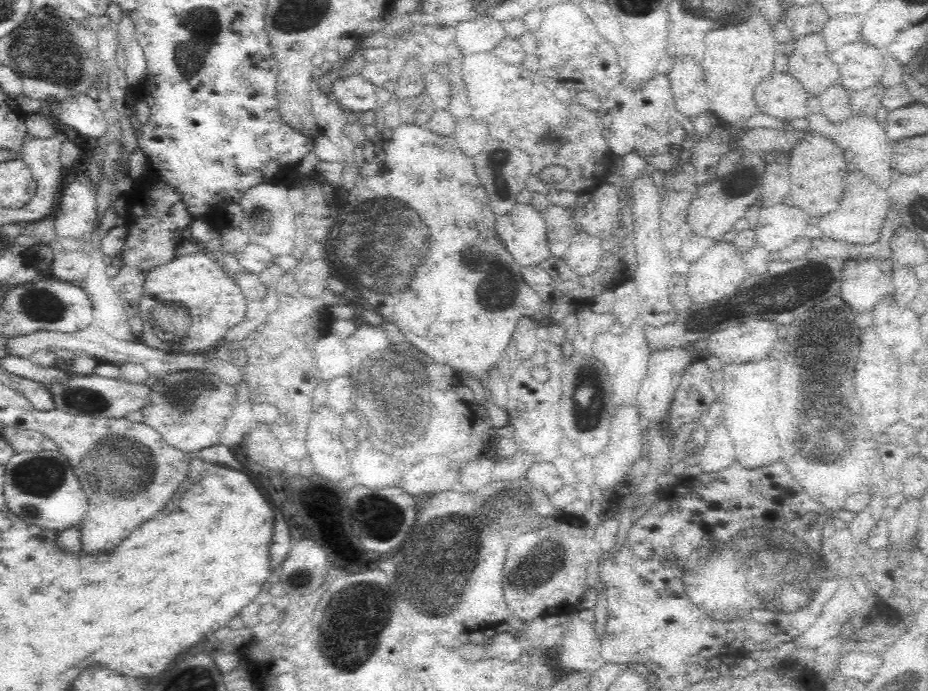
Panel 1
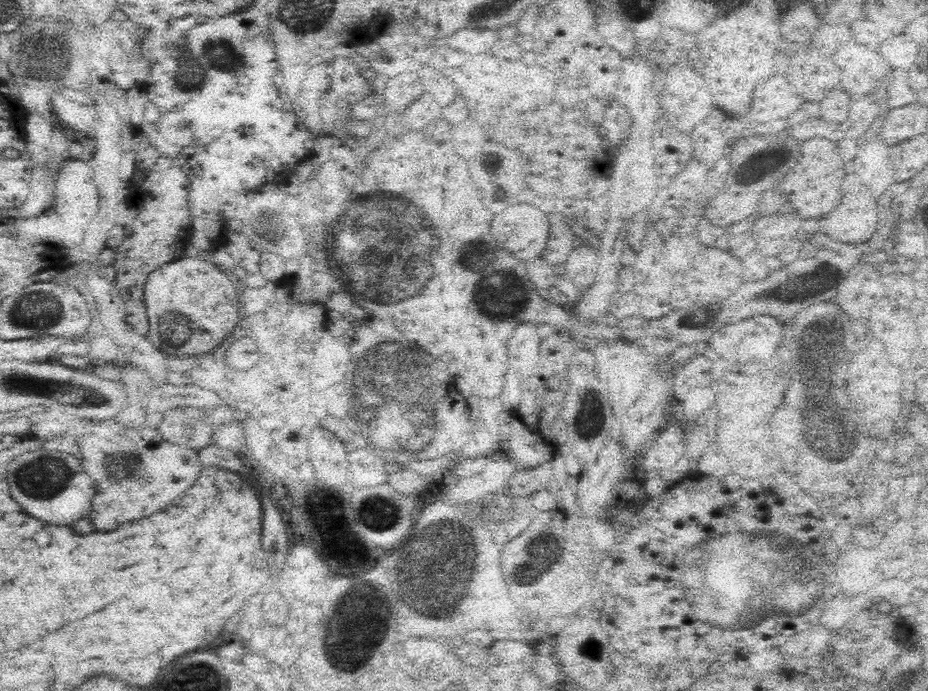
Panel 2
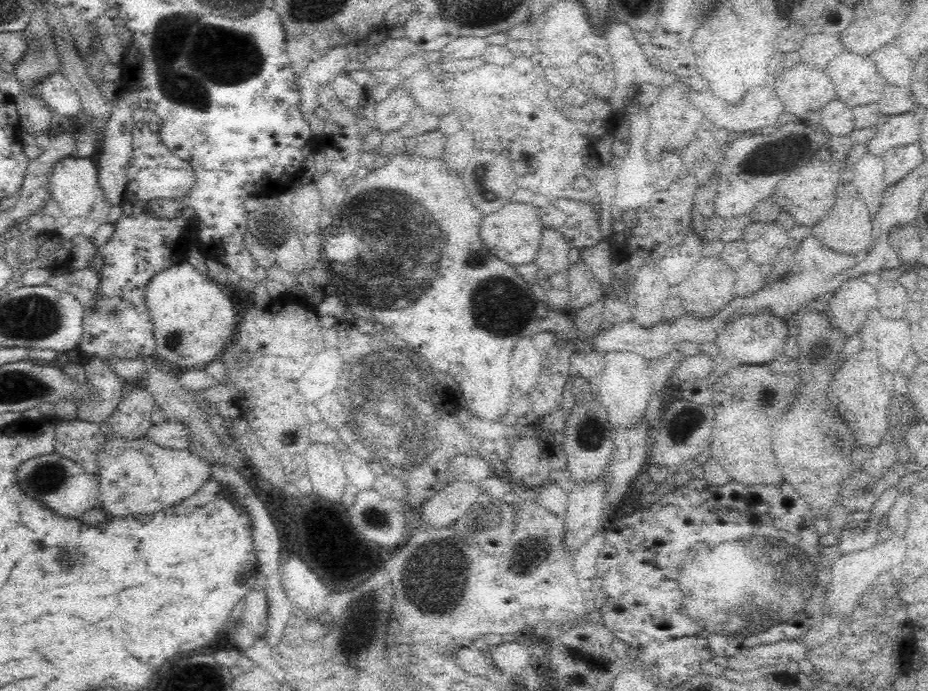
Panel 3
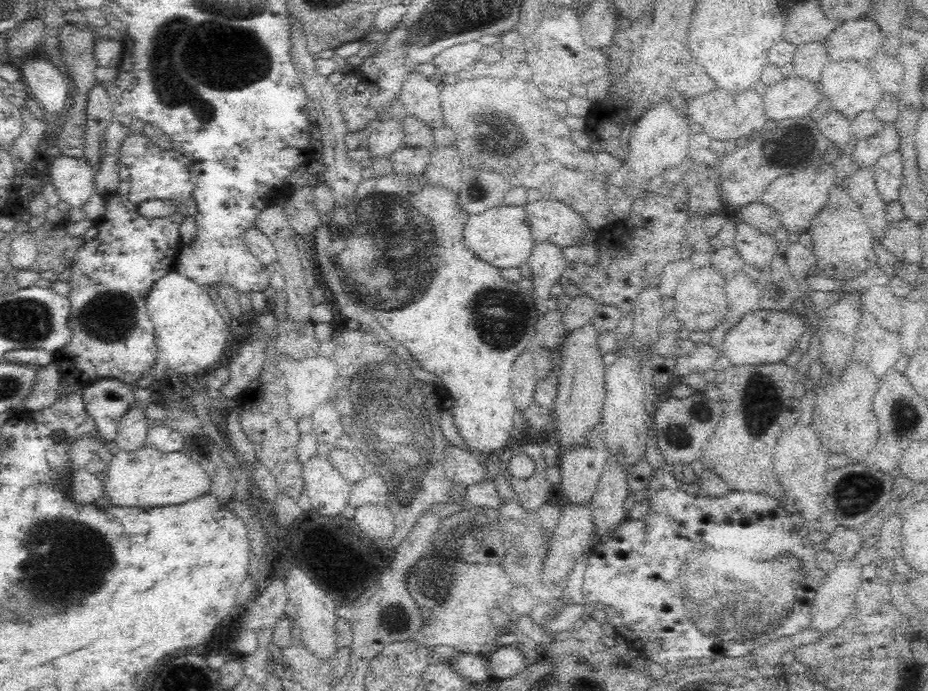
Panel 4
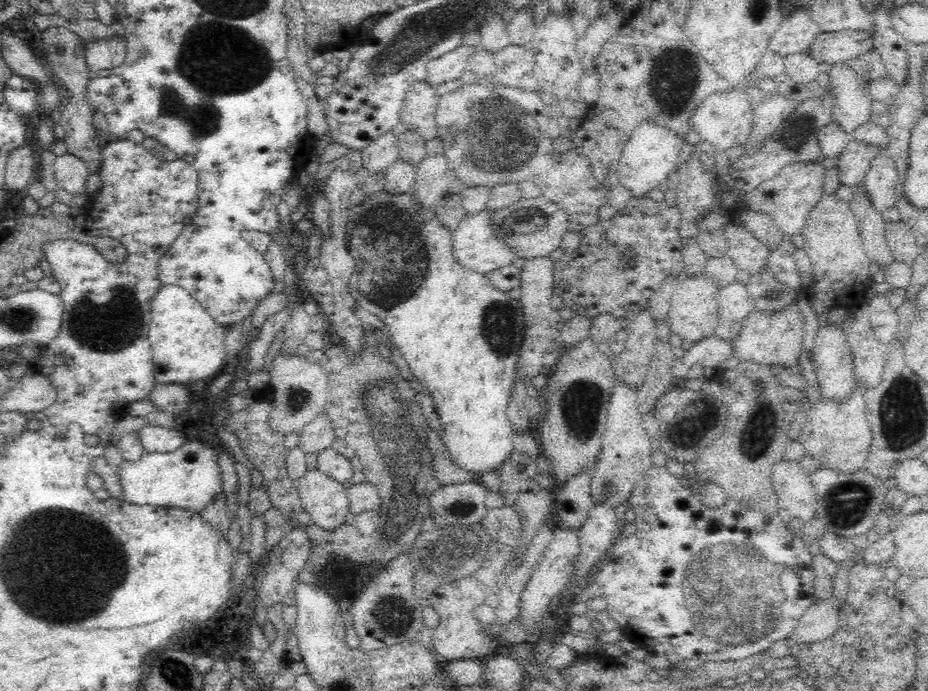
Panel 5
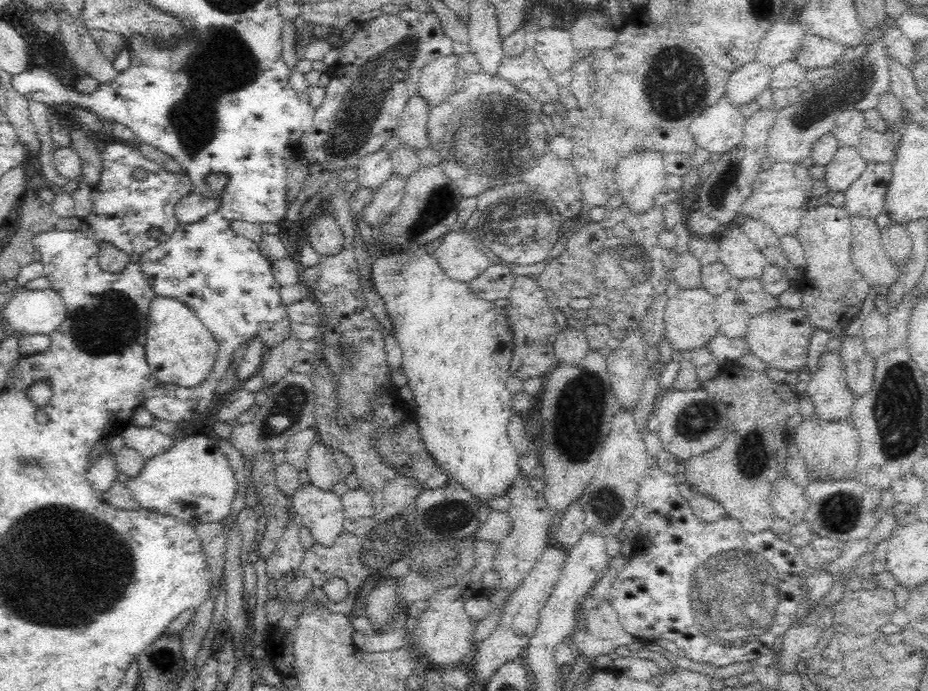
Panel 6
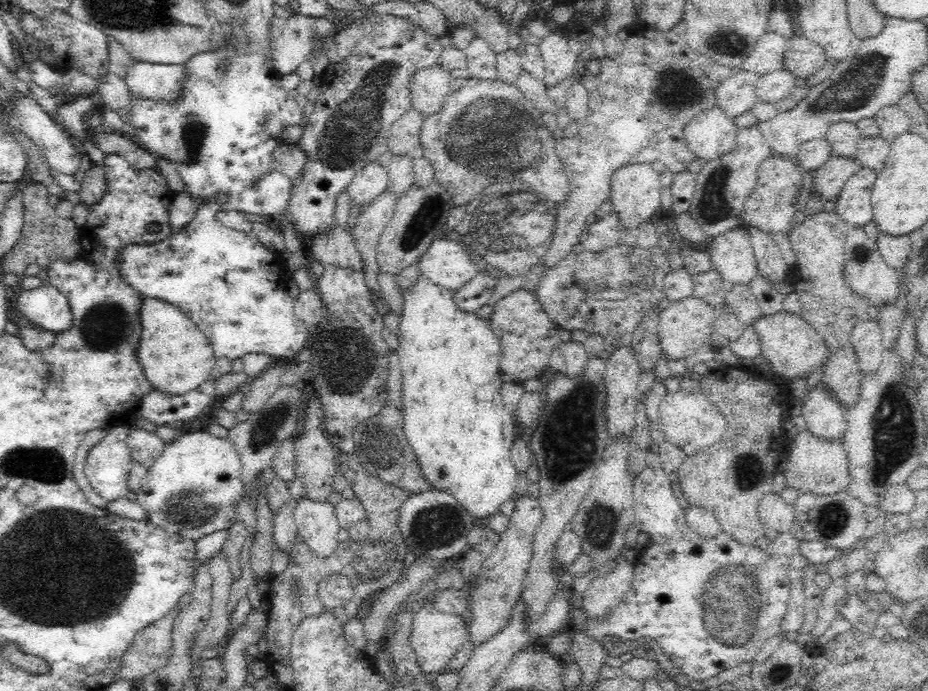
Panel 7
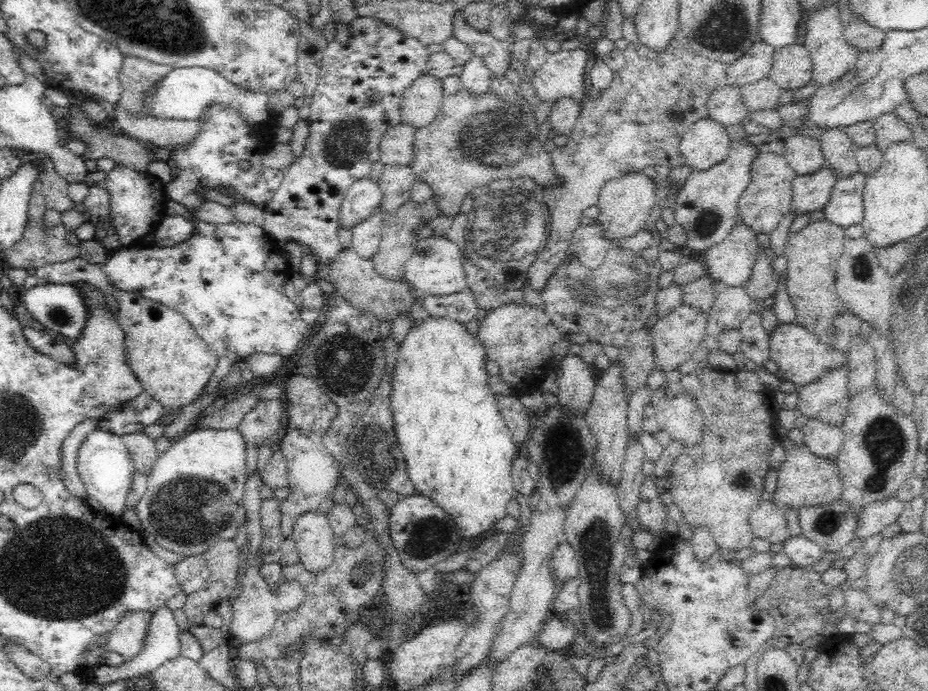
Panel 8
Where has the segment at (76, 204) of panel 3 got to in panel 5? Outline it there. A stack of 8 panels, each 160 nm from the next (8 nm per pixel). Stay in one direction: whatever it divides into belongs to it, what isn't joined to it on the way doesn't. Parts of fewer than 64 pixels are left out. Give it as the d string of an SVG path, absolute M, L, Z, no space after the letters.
M64 153L56 158L53 170L58 188L62 187L64 191L74 196L86 193L86 182L90 175L84 161Z

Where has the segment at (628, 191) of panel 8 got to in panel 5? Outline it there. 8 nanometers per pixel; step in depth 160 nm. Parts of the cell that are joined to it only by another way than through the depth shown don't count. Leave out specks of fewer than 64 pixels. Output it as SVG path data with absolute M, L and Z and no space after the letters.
M644 120L630 135L629 141L621 154L619 164L616 166L617 180L625 189L630 190L632 197L645 197L650 190L659 184L666 182L674 176L677 169L678 156L682 153L682 148L686 144L685 137L676 134L671 128L664 128L652 120Z

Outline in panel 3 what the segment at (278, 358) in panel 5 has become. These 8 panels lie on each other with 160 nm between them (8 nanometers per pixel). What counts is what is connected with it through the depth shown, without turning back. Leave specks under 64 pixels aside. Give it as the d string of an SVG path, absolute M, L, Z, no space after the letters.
M327 345L316 356L315 365L297 382L299 390L313 407L322 398L336 394L343 359L336 346Z

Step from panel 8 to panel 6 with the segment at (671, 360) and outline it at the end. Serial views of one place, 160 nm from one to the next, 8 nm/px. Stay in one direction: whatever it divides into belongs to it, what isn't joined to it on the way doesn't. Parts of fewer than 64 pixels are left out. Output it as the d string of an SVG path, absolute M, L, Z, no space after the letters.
M704 287L680 289L675 296L669 298L664 315L664 334L675 351L692 351L705 346L712 337L718 334L715 323L715 297Z

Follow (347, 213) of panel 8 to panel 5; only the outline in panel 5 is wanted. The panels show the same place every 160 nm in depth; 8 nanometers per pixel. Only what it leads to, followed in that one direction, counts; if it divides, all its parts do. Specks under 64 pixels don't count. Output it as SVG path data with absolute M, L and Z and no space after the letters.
M391 130L371 140L362 150L362 161L371 174L386 174L388 166L400 156L397 134Z

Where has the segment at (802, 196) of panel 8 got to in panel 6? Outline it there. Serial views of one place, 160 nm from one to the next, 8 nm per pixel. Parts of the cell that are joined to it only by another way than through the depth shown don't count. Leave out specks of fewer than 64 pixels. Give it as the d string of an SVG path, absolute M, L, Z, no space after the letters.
M840 147L834 160L826 166L824 178L828 189L844 193L862 176L867 164L856 147Z

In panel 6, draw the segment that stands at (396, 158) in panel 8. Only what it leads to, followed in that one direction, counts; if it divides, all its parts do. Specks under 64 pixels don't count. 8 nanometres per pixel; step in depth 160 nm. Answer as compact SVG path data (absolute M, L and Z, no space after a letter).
M416 92L405 104L404 110L397 120L395 135L412 149L424 149L430 144L427 131L428 117L431 106L426 99Z

